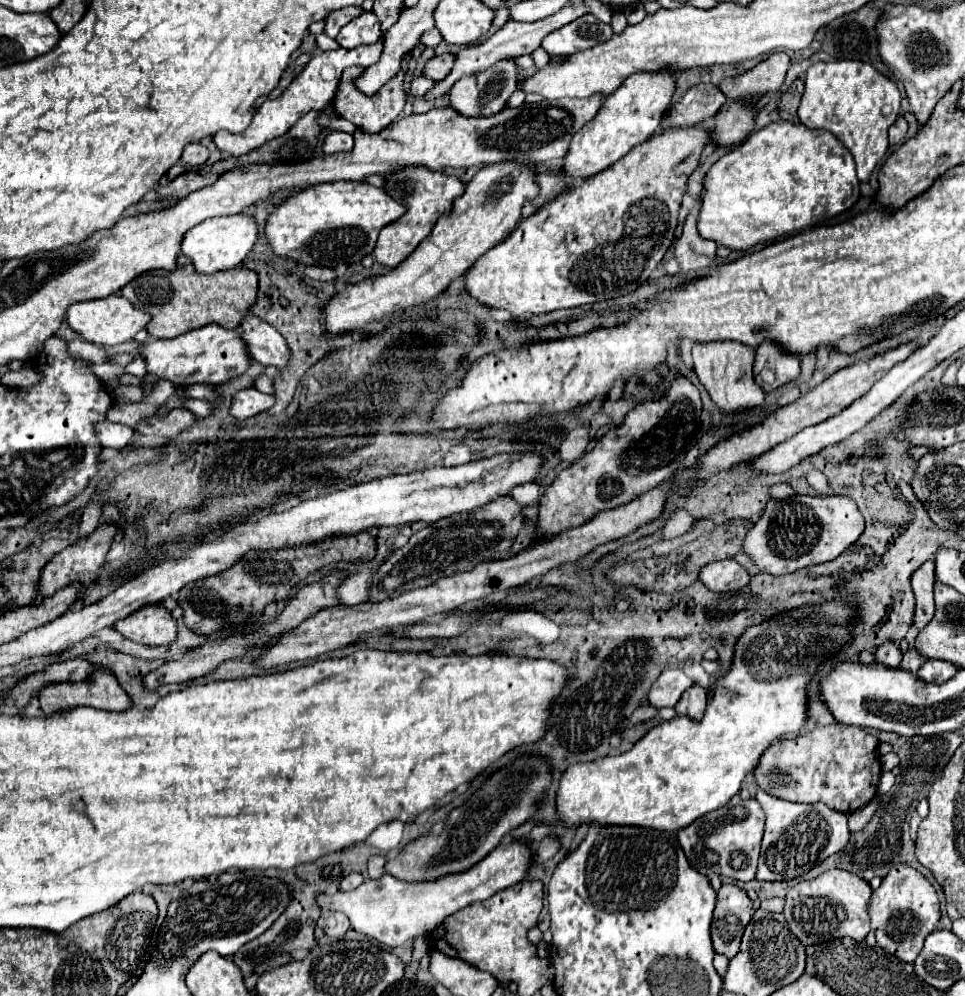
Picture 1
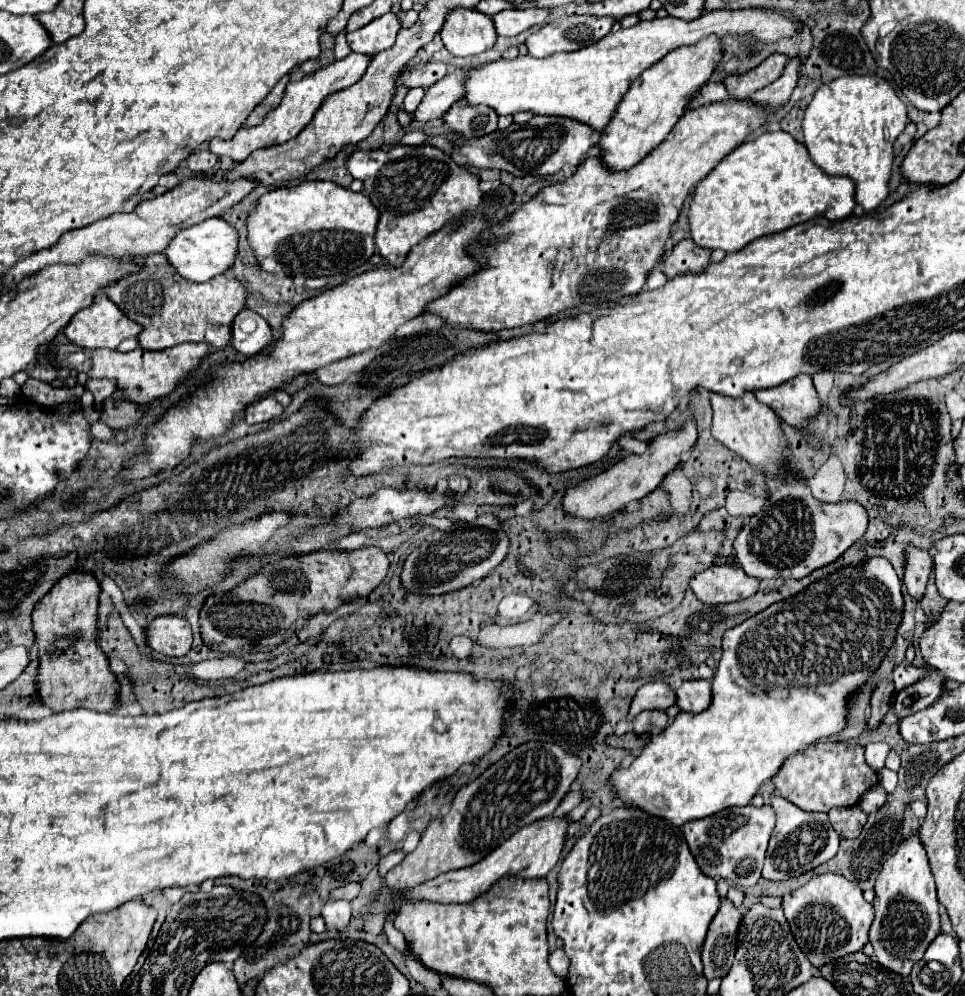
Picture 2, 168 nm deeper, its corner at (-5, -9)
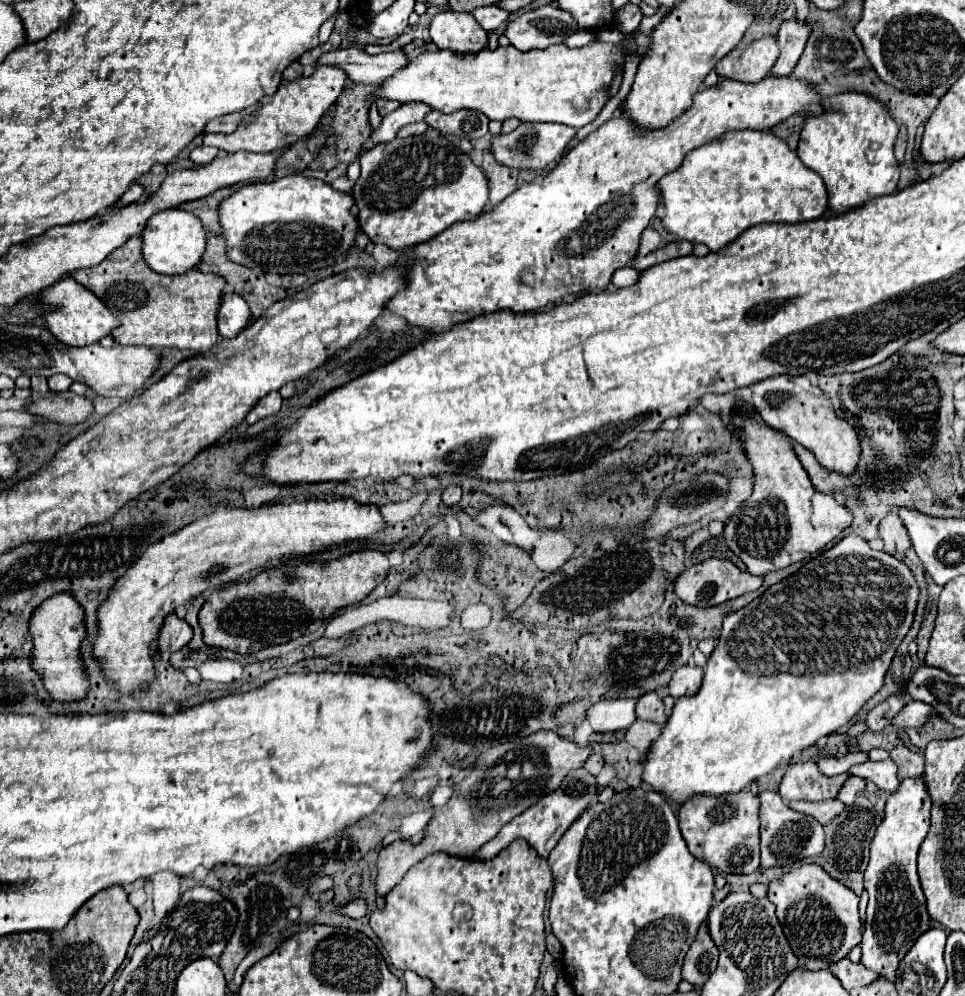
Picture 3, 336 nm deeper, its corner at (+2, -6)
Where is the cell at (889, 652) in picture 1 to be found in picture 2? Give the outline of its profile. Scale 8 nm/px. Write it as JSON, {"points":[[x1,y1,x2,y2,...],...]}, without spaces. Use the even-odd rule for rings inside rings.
{"points":[[901,662,893,668,893,684,895,684,895,690,903,690,905,686,917,682,921,676,925,674,925,670,919,670,915,666,911,666,909,662]]}

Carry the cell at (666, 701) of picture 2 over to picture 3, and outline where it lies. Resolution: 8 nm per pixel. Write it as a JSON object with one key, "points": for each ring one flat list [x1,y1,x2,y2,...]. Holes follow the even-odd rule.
{"points":[[612,699,594,703,586,711,586,721,594,731,618,731,636,721,636,699]]}

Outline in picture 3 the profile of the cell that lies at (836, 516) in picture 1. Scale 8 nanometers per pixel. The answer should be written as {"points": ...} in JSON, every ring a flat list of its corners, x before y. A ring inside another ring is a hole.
{"points":[[744,421,740,439,746,451,756,483,752,495,740,505,724,527,728,547,746,563,752,575,766,575,784,569,792,563,808,561,816,551,826,547,846,527,852,525,852,513,836,503,832,495,818,493,808,473,800,465,796,453,790,449,790,439,764,423]]}

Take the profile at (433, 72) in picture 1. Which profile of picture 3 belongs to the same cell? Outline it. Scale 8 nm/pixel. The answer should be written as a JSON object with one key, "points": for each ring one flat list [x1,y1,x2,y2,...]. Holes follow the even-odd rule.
{"points":[[348,47,348,49,334,49,322,53,316,61,316,67,332,65,344,69,346,77,352,83,364,85,380,85,380,81,388,79,394,71,406,65,406,55,402,51,388,51,378,55,368,55,364,49]]}

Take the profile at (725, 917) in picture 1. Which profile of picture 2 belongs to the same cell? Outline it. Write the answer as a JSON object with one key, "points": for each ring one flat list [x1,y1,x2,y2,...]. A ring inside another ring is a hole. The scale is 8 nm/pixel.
{"points":[[731,900,721,902,721,908,709,926,701,952,707,980,723,978,729,972,735,958,735,944,743,916,743,910,737,908]]}

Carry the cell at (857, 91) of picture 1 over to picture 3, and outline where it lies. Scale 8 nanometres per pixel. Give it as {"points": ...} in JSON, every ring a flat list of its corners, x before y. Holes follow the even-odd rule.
{"points":[[844,93,828,97,828,113,822,117,806,117,798,157,814,169,826,183,828,207,836,213,846,213,874,197,896,191,900,169,894,157,898,125,886,105,864,93]]}

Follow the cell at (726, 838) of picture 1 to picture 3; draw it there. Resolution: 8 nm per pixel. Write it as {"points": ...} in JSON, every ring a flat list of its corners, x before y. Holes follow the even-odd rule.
{"points":[[748,789,724,797,692,797,680,807,680,831,690,853,722,873,754,873,760,867,758,797]]}

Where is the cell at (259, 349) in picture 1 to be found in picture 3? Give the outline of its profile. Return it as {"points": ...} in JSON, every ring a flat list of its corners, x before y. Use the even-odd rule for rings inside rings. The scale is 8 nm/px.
{"points":[[224,293,218,309,218,333,226,337,236,337,250,319,250,307,238,293]]}

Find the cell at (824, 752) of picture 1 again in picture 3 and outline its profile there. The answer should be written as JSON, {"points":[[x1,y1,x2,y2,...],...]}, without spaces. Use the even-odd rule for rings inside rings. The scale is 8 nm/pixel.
{"points":[[814,761,808,763,794,763,780,785,780,797,784,801,804,799,804,801,822,801,834,799,848,775,834,775,826,777,818,771]]}

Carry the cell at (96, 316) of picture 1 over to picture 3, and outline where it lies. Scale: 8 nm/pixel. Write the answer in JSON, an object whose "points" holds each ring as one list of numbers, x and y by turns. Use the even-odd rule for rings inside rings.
{"points":[[66,277,64,281,56,281,56,285,52,289,44,289,44,293,38,295,38,301,42,305,54,307,54,311,44,313,42,317,46,319,48,331,58,341,62,341,64,345,70,345,70,347,86,347,86,345,98,343,102,337,110,335,110,331,114,327,118,327,116,315,92,291,88,291,84,285,80,285,72,277]]}

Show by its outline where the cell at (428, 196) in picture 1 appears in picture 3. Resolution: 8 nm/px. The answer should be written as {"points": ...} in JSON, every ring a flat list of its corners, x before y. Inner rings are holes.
{"points":[[428,129,424,135,380,143,360,157,360,165,362,175,352,191,352,197,360,211,360,225,374,243,384,243,396,251,404,251,418,243,424,243,456,221,476,219,488,201,486,173,478,165,474,165,472,159,448,137,436,133,434,129]]}

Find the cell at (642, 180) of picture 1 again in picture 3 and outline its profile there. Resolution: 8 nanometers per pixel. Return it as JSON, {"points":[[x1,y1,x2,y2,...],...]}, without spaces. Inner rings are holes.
{"points":[[768,75,760,83,720,79,718,85,698,91,692,107,664,129,640,129,632,119,614,115,576,143,542,183,528,183,508,195,492,211,482,213,474,221,450,225,442,235,402,253,394,261,394,267,406,267,404,289,388,301,386,309,404,317,410,325,446,331,482,313,500,309,528,313,544,309,548,303,560,303,568,295,580,295,584,289,602,291,608,287,612,273,626,267,638,251,640,235,652,221,660,203,654,189,656,181,676,171,692,149,730,131,770,131,796,113,804,117,822,115,822,101,824,95,820,95,812,83,804,83,796,77]]}

